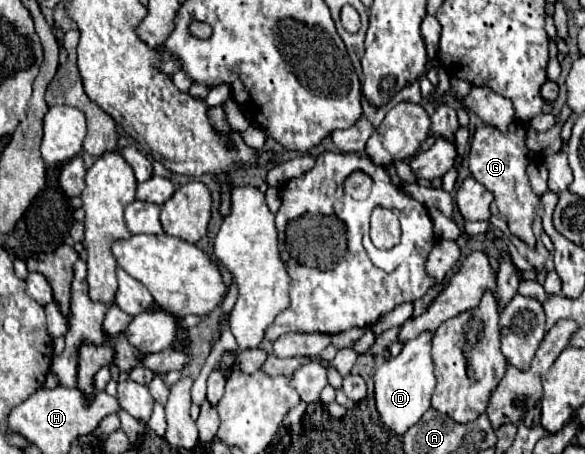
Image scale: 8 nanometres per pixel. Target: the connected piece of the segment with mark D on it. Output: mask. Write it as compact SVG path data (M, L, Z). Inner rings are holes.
M425 331L419 337L411 339L403 345L401 353L389 361L385 361L375 373L375 403L383 423L403 435L409 427L413 427L427 409L431 408L431 395L435 389L435 373L431 359L431 339L435 331Z

